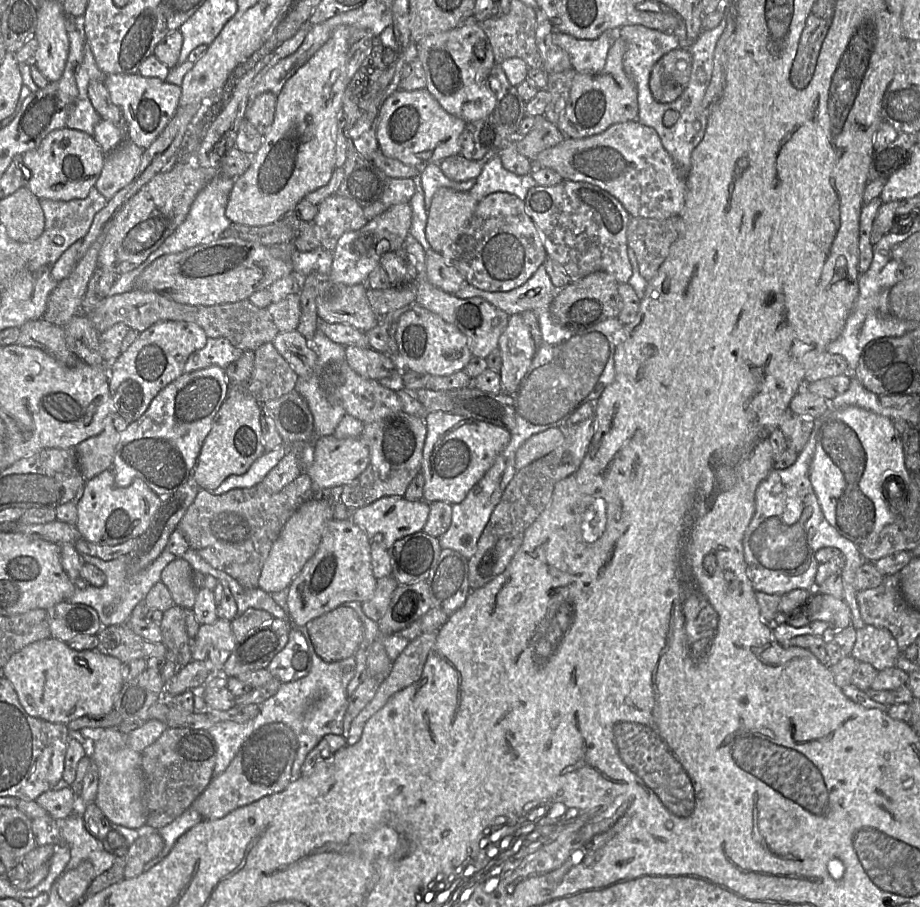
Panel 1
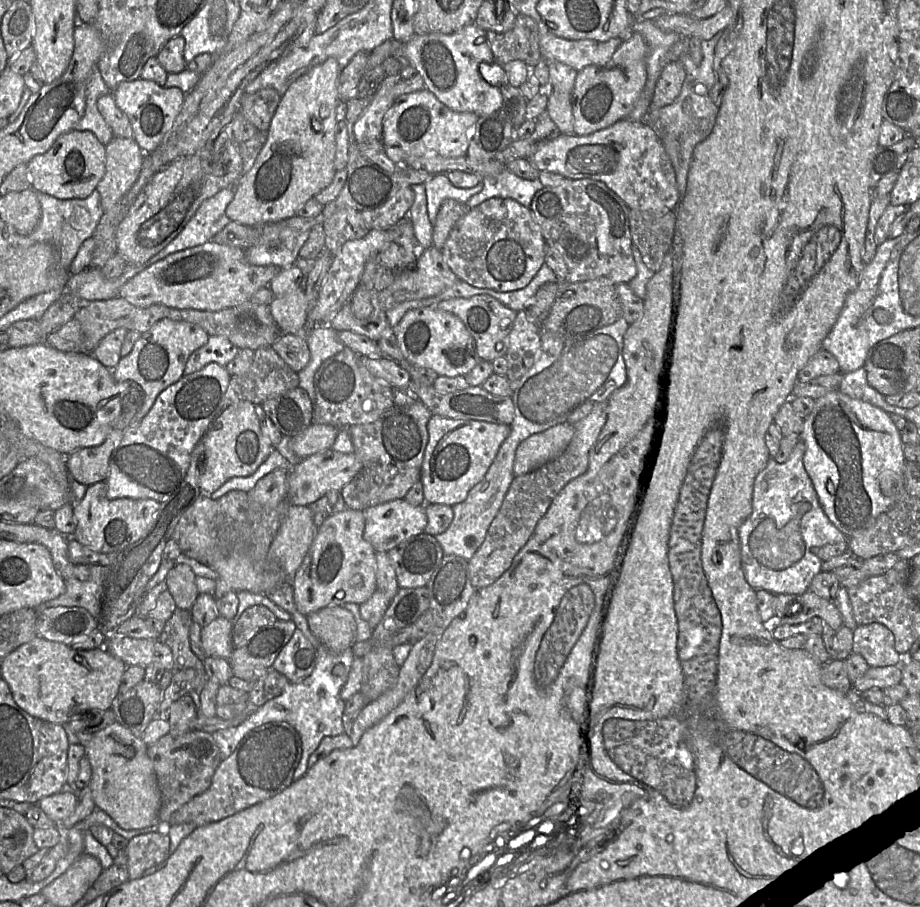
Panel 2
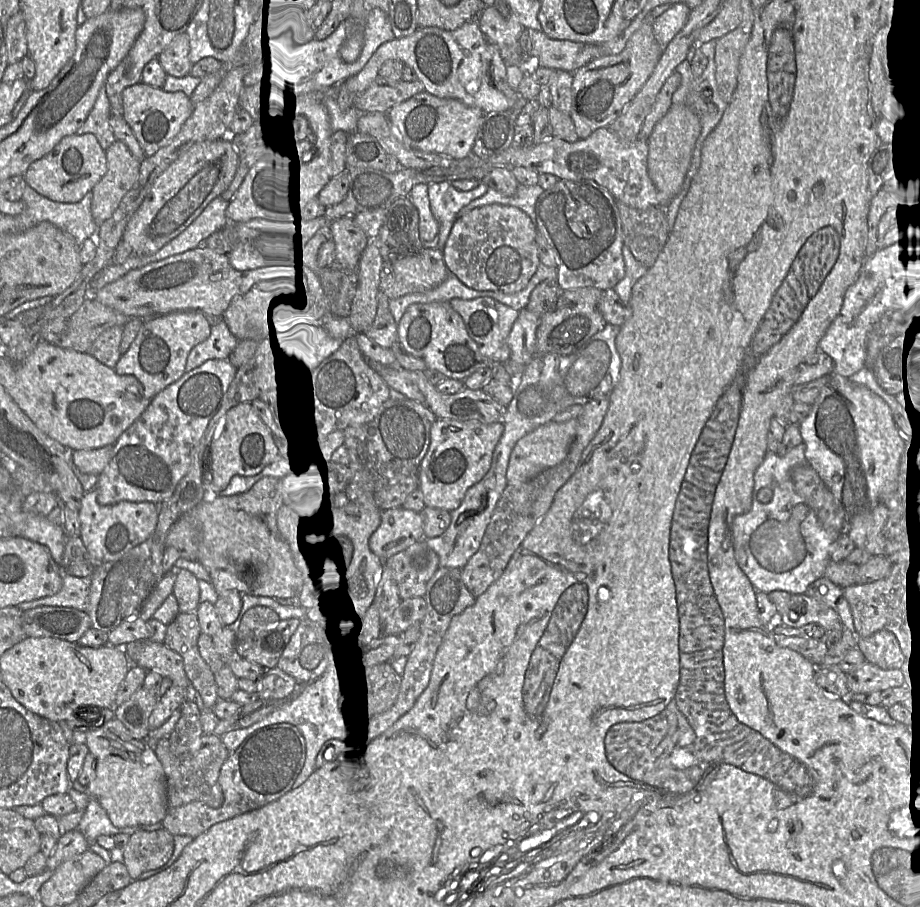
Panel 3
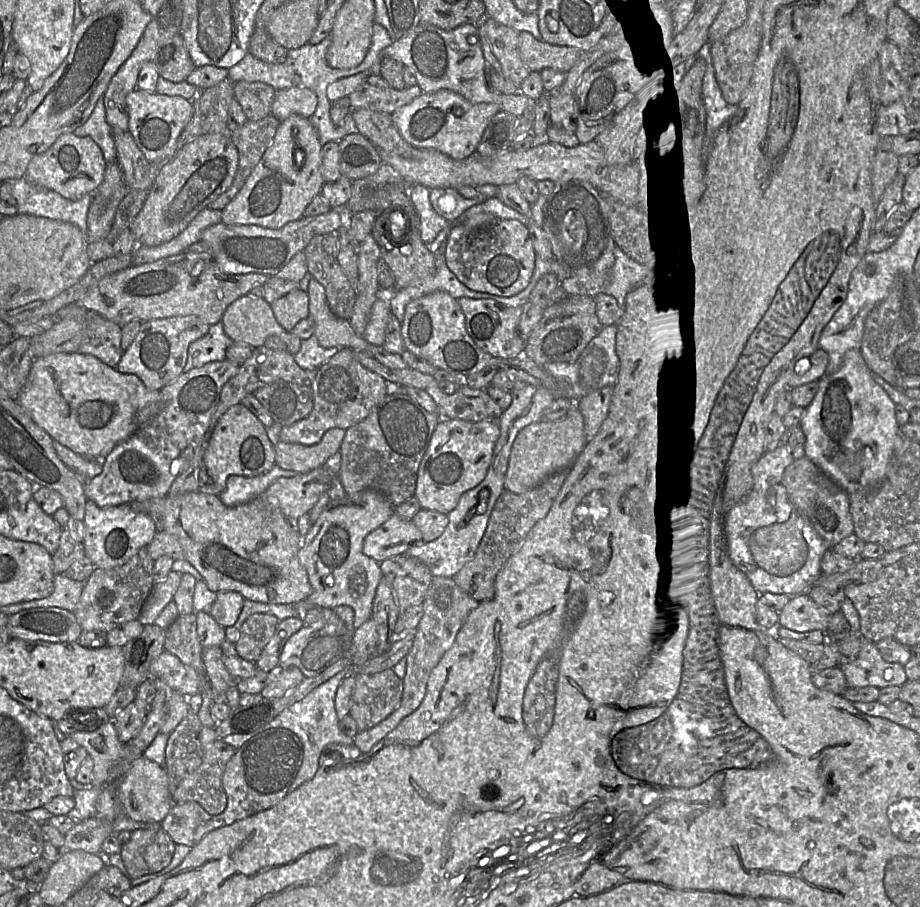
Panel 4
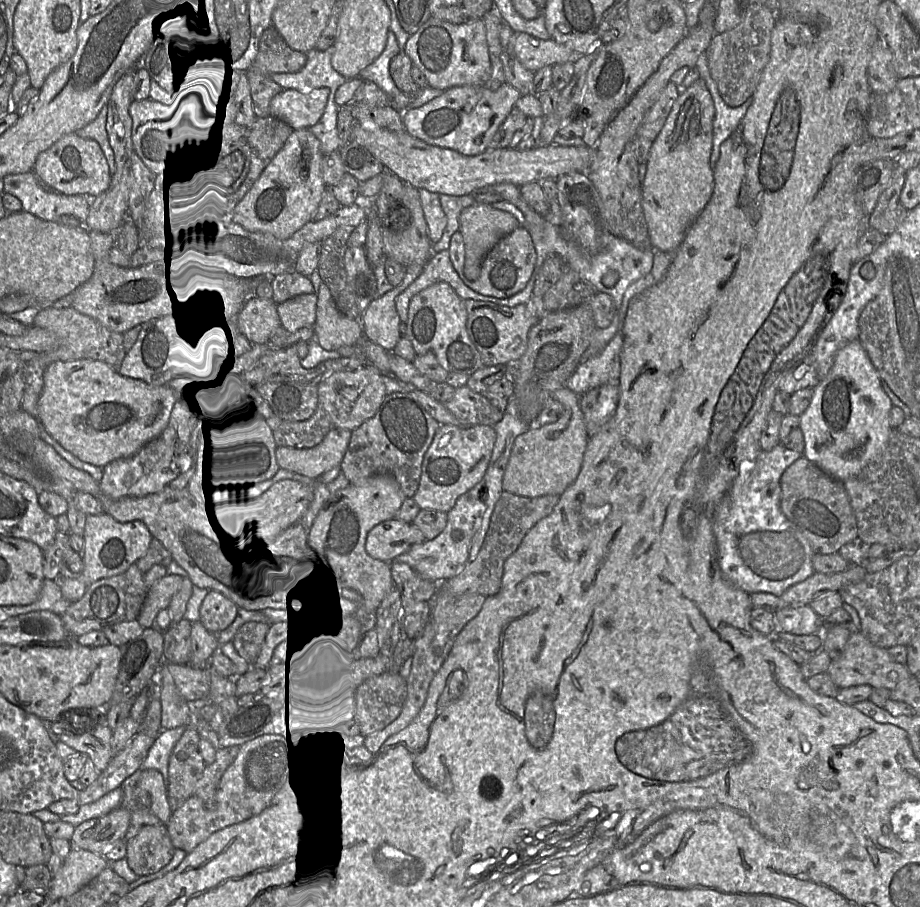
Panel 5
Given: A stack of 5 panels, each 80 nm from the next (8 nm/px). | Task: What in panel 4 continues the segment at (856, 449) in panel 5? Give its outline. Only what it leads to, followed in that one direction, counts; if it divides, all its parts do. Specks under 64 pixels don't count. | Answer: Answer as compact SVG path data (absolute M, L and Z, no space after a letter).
M860 349L848 350L838 371L818 381L818 390L799 423L805 435L805 457L848 495L877 487L885 477L901 437L895 403L874 380Z

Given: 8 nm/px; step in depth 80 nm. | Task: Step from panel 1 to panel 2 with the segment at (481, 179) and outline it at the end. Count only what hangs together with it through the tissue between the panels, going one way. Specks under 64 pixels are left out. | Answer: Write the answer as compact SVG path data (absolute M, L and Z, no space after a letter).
M504 169L497 177L485 177L482 182L482 190L467 202L468 209L473 209L490 198L513 199L529 208L534 195L543 188L538 179L525 180L508 169Z

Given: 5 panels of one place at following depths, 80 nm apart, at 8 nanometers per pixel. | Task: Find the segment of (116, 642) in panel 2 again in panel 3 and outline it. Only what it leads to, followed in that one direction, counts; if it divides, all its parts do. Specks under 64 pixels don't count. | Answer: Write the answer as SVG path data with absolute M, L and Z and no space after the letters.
M138 640L138 641L146 641L146 644L145 644L144 648L142 649L142 651L140 652L137 662L133 665L144 668L147 671L150 671L150 670L156 671L159 674L161 674L163 677L170 678L174 685L186 687L186 688L192 686L191 682L189 681L189 679L186 675L185 669L184 669L183 658L178 653L176 653L173 650L166 647L163 643L156 643L156 642L152 642L150 640Z

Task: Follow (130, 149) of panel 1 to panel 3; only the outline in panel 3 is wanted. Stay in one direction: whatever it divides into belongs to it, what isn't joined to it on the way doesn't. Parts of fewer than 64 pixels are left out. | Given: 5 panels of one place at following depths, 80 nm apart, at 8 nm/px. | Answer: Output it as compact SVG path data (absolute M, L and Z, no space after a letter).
M115 141L105 150L107 171L92 189L91 213L97 226L109 219L118 207L121 199L131 189L139 176L141 160L132 155L128 147Z

